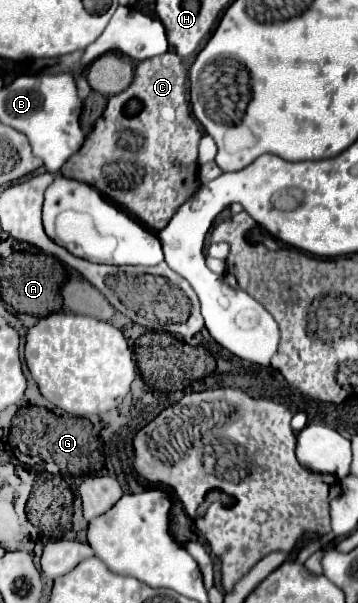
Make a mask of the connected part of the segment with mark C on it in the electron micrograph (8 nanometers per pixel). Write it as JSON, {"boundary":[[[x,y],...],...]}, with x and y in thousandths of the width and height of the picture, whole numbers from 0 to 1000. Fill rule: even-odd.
{"boundary":[[[453,91],[413,101],[397,101],[374,118],[374,134],[358,148],[302,164],[302,177],[285,187],[285,194],[268,201],[263,217],[229,240],[229,247],[190,264],[190,270],[168,280],[168,287],[190,297],[235,300],[274,317],[285,317],[291,327],[318,333],[324,340],[341,340],[352,350],[363,350],[385,367],[397,367],[425,383],[453,383],[480,357],[542,323],[553,310],[553,234],[564,227],[564,217],[547,204],[547,197],[531,187],[525,167],[520,167],[520,118],[508,101],[486,91]],[[363,164],[380,164],[397,171],[397,181],[374,191],[352,181],[352,171]]]}

